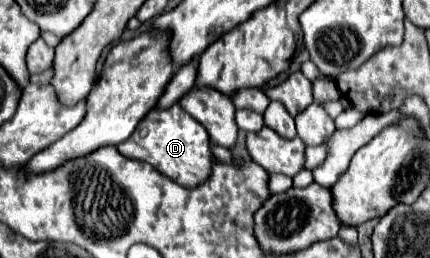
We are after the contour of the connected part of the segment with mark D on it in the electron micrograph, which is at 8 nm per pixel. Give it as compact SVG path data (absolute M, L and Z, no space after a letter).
M173 104L171 108L153 108L135 128L135 132L121 144L117 144L117 150L129 158L151 164L157 172L165 174L173 182L193 188L209 178L213 154L209 150L209 136L205 128L193 120L179 104Z

